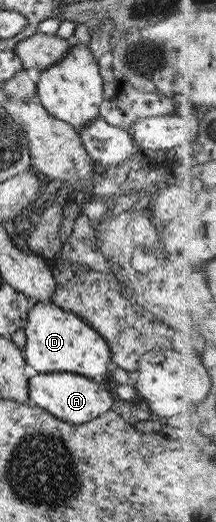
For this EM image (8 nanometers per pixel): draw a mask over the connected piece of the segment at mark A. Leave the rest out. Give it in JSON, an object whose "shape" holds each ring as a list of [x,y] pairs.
{"shape":[[[37,373],[28,379],[29,402],[46,410],[55,418],[73,425],[80,425],[111,408],[113,398],[109,389],[99,380],[88,379],[73,373]]]}

